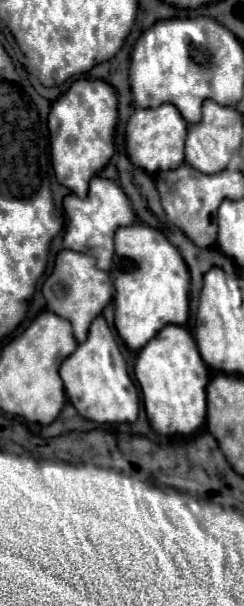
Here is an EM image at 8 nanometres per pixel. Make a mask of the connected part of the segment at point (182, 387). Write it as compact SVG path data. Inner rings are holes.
M166 325L140 353L136 359L136 379L142 387L146 415L150 425L160 435L190 435L206 421L206 385L208 385L208 367L202 361L194 337L180 325Z

